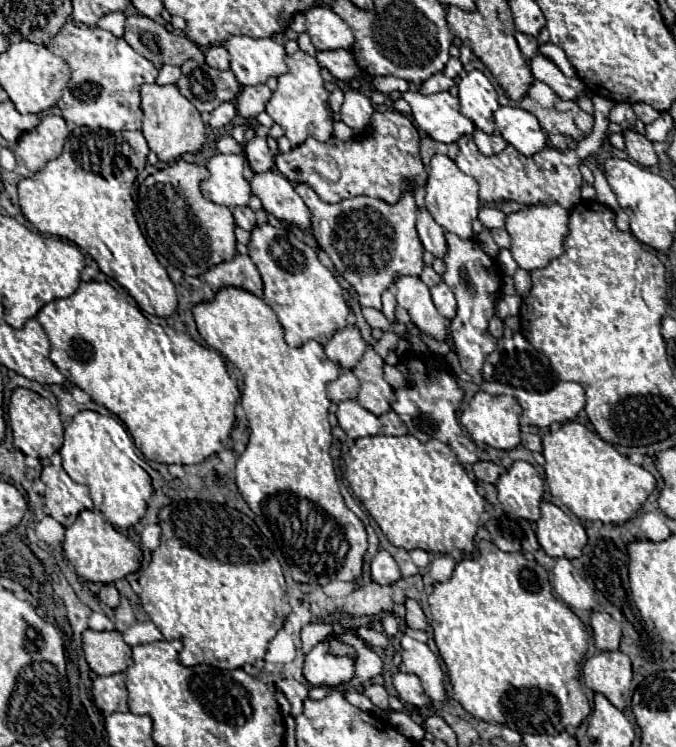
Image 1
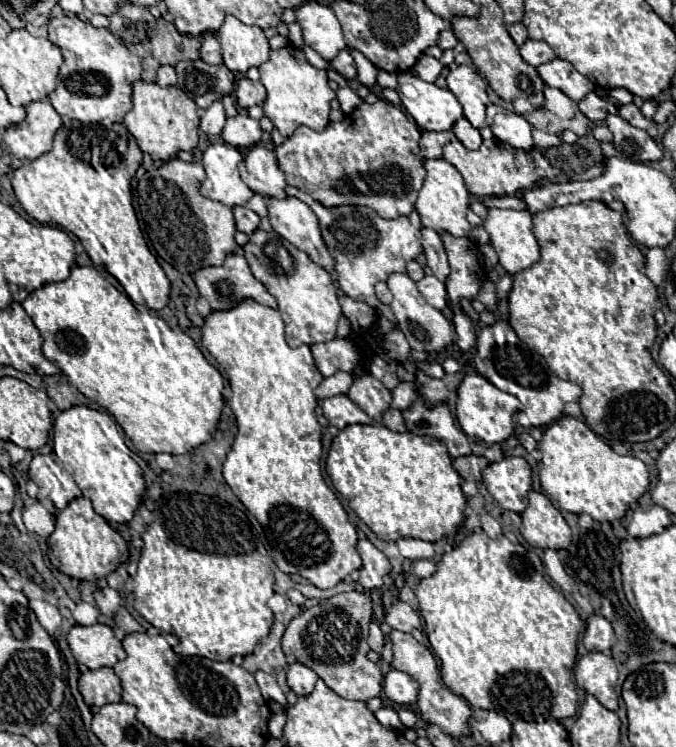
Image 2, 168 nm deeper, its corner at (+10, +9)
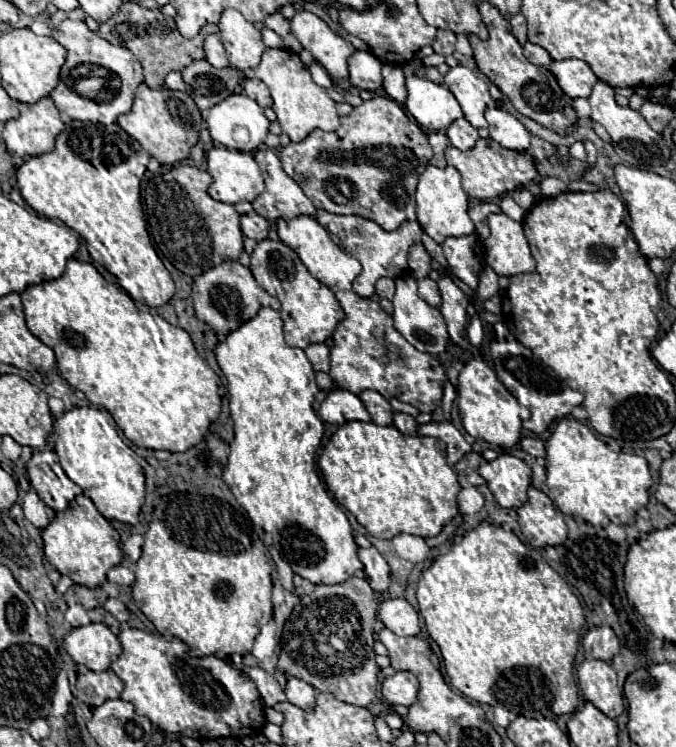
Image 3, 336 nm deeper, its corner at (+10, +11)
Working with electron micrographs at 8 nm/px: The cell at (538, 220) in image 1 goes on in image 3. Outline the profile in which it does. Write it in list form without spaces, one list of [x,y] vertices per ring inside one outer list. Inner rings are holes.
[[[491,213],[487,221],[491,235],[483,241],[485,263],[499,277],[531,273],[535,269],[535,259],[529,251],[523,225],[509,219],[507,215],[495,215],[495,213]]]

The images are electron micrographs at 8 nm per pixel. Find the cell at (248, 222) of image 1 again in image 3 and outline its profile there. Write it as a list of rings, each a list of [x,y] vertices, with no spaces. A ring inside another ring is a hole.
[[[249,213],[249,215],[241,217],[241,231],[249,239],[255,239],[255,241],[267,239],[269,237],[269,227],[271,227],[271,223],[257,213]]]

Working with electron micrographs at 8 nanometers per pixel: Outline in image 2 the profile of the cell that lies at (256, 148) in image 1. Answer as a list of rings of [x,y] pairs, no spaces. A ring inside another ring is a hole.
[[[253,145],[245,151],[243,163],[239,163],[241,179],[261,195],[285,197],[285,175],[277,167],[275,153],[263,145]]]

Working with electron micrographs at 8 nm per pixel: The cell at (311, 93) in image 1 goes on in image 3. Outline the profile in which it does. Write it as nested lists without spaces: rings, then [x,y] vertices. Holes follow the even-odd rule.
[[[265,49],[261,63],[255,67],[255,77],[259,77],[271,91],[273,111],[283,127],[283,133],[289,135],[293,143],[303,141],[313,129],[333,131],[339,125],[339,115],[335,111],[335,101],[325,93],[323,87],[315,85],[307,67],[295,53],[285,49]]]

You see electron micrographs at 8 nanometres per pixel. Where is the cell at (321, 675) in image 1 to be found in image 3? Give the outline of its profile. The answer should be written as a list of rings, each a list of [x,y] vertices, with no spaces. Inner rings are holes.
[[[289,677],[287,679],[287,687],[285,687],[285,695],[287,695],[289,703],[293,703],[293,705],[305,709],[305,711],[309,711],[315,705],[317,691],[309,683],[305,683],[305,681],[297,679],[297,677]]]

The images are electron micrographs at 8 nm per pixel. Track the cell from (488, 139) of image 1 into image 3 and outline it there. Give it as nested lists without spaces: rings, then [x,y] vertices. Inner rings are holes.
[[[457,119],[449,125],[447,139],[453,147],[457,147],[461,151],[469,151],[475,145],[475,141],[479,139],[479,133],[475,127],[471,127],[471,123],[467,119]]]

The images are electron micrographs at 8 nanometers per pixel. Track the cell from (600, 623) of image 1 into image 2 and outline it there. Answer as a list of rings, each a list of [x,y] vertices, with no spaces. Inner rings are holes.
[[[591,615],[587,619],[587,629],[583,635],[583,643],[587,651],[603,651],[609,653],[611,647],[617,643],[611,623],[603,615]]]

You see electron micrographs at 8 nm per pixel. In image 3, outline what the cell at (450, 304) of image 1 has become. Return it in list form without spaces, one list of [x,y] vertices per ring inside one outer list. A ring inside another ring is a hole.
[[[421,279],[421,281],[417,281],[417,287],[419,287],[419,293],[421,293],[421,297],[429,303],[429,305],[433,305],[433,307],[439,307],[439,303],[441,303],[441,295],[439,295],[439,289],[437,289],[437,283],[433,281],[433,279]]]

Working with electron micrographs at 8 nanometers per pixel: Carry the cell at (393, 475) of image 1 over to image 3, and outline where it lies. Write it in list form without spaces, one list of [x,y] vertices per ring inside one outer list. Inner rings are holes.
[[[347,421],[341,425],[319,457],[323,479],[337,499],[355,519],[379,539],[393,539],[397,533],[411,533],[419,537],[435,537],[457,515],[457,493],[461,489],[455,471],[445,461],[445,443],[435,437],[403,435],[393,425],[379,427],[375,423]]]

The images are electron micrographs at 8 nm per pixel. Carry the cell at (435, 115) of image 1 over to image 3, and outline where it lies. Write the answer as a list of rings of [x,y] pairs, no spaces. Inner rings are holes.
[[[411,75],[407,79],[407,111],[427,131],[445,131],[455,119],[463,117],[455,95],[445,87]]]

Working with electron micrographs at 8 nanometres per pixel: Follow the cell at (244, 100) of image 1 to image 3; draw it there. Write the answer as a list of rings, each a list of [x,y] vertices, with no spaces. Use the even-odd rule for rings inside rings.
[[[245,79],[243,83],[243,93],[251,99],[255,99],[261,107],[271,107],[273,105],[273,99],[271,99],[271,93],[267,89],[267,85],[261,81],[261,79]]]

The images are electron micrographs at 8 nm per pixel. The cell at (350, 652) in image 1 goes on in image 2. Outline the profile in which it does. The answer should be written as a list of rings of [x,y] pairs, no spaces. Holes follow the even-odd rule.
[[[339,593],[319,605],[305,609],[295,617],[283,635],[283,651],[287,657],[295,657],[303,665],[311,667],[337,695],[343,699],[367,701],[381,693],[383,673],[367,659],[367,631],[373,605],[367,593]]]

